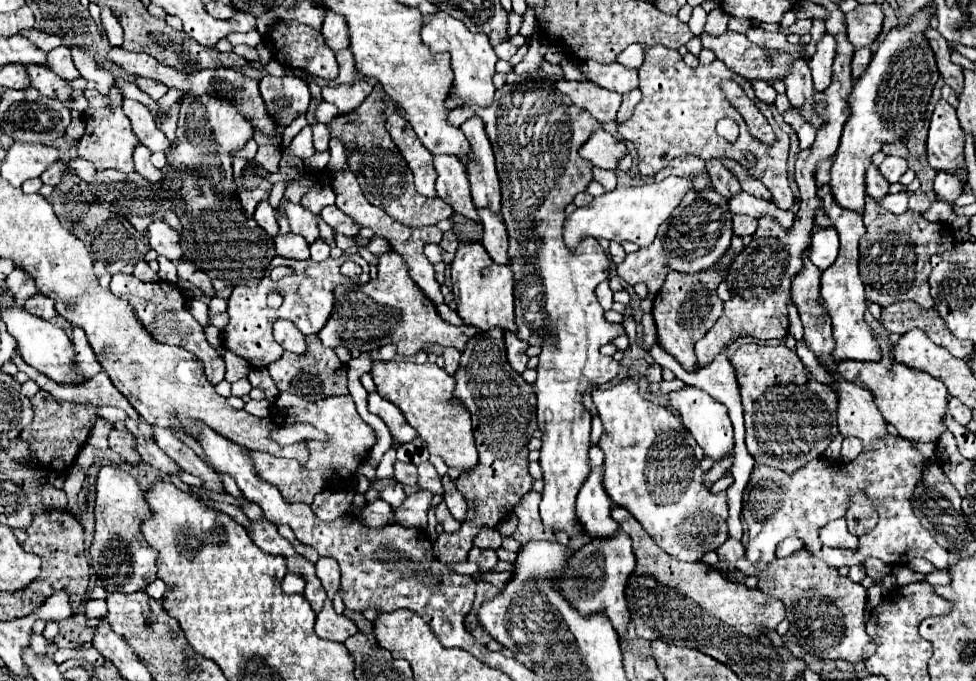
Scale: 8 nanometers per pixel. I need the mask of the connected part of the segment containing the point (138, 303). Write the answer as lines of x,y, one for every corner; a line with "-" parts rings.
116,273
112,275
110,281
110,291
116,297
126,299
132,307
134,313
138,317
138,321
144,325
144,329
158,339
160,343
168,343
168,345
178,345
184,347
186,351
190,351
192,355
196,355
206,371
206,377
212,385
220,383
224,379
224,359
216,353
216,349
206,341
204,329
202,325
188,313
186,309
186,297
182,295
178,285
166,283
166,281
154,281
154,283
144,283
140,279
136,279
134,275
128,273

